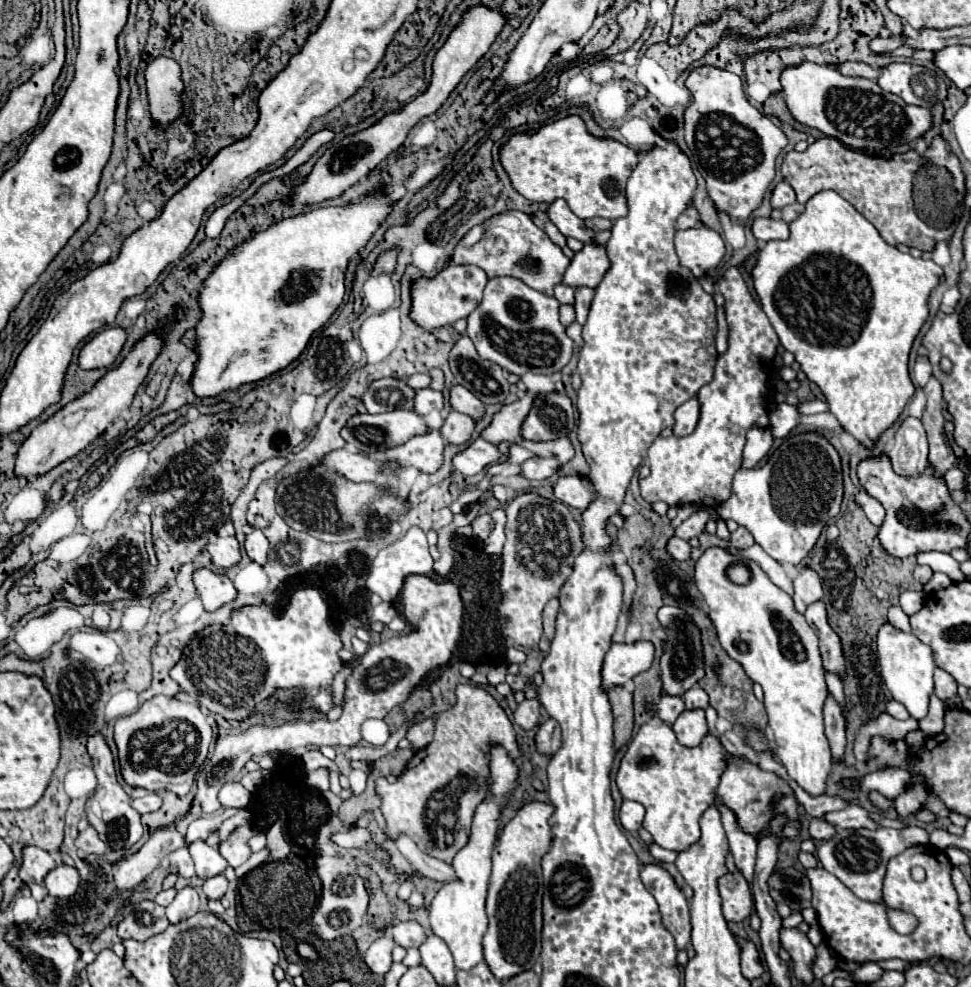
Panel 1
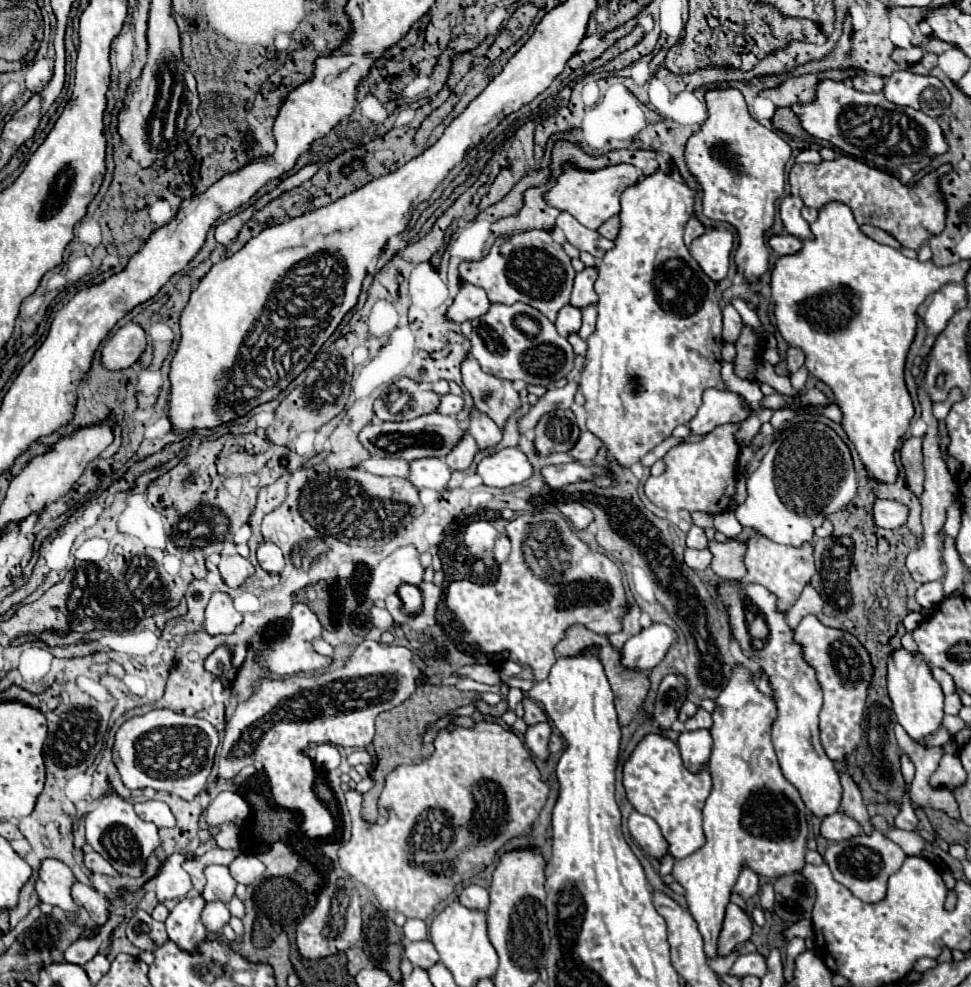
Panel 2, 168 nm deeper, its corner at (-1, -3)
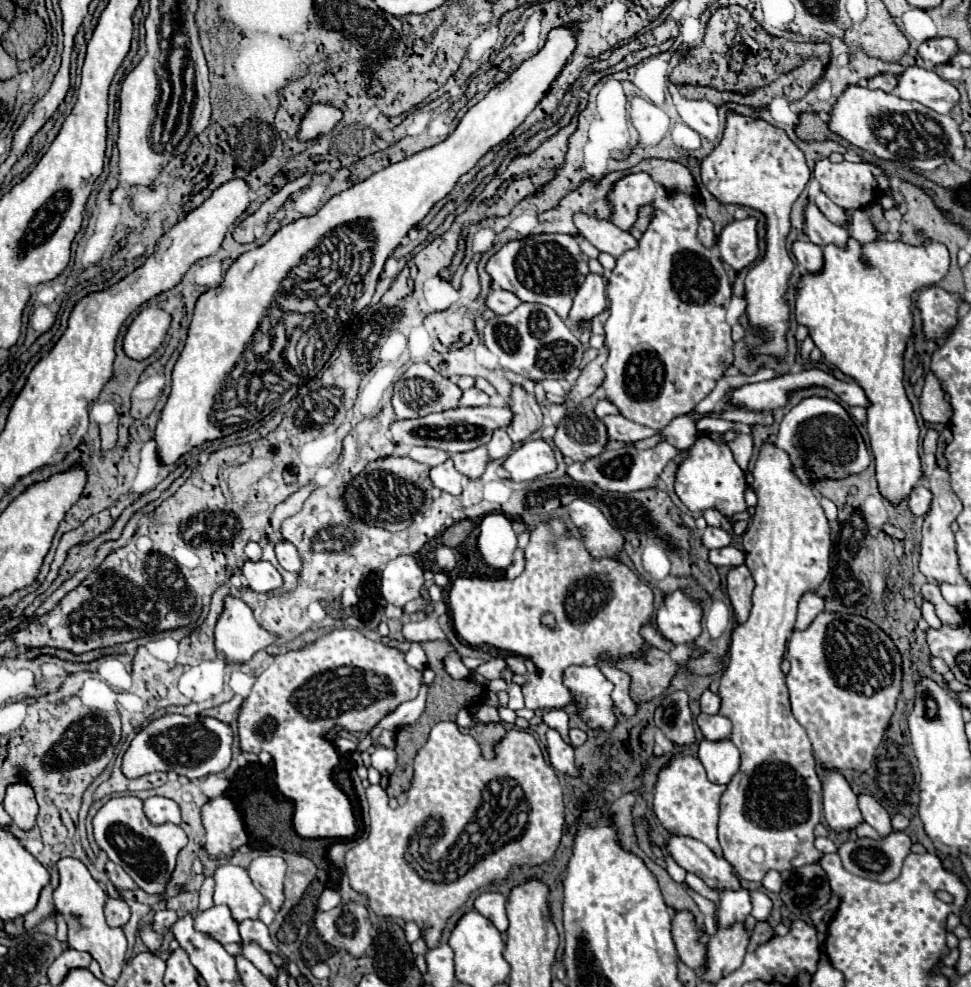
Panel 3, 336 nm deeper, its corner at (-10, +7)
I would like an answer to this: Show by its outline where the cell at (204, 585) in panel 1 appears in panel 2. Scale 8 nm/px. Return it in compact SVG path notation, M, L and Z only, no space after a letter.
M215 592L205 610L205 630L209 636L233 634L235 628L243 622L243 616L233 608L229 594Z

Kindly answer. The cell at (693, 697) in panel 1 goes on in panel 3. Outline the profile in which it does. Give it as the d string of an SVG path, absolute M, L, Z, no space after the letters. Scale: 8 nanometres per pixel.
M700 714L696 718L704 738L708 740L722 740L722 738L728 738L730 736L730 720L720 716L720 714L714 714L714 716L708 716L708 714Z

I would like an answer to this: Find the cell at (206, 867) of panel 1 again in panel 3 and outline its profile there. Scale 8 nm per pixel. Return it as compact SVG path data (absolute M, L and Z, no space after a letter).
M222 864L214 872L216 890L214 904L226 904L232 916L242 922L244 918L258 918L258 910L264 904L264 896L252 884L248 872L236 864Z

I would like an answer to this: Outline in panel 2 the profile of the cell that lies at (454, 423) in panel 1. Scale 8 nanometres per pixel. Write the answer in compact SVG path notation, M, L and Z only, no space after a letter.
M467 434L467 438L463 438L463 442L459 442L459 446L455 446L455 450L445 458L445 462L451 470L467 470L477 452L477 442Z

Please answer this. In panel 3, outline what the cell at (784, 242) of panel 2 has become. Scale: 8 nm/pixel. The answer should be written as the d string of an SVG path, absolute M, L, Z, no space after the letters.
M796 240L792 244L792 252L804 270L818 272L822 268L822 248L818 244L812 244L810 240Z

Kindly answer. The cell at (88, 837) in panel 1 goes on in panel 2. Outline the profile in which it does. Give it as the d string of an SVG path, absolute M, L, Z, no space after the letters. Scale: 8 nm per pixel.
M87 852L85 854L85 866L93 872L93 874L107 874L107 876L117 876L115 868L97 852Z

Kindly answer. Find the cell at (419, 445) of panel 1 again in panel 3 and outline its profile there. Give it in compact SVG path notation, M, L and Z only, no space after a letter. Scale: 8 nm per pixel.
M448 458L444 464L438 464L430 470L430 478L436 488L450 492L450 494L460 494L462 492L462 474L454 468L452 458Z

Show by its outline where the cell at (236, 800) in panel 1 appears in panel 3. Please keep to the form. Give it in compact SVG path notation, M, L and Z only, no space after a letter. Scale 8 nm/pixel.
M218 796L204 804L202 822L206 828L204 848L212 858L226 858L246 844L246 830L240 812L228 796Z

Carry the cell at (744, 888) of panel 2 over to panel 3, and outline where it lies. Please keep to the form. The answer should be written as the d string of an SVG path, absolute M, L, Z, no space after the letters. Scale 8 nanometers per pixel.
M738 888L738 890L728 890L722 892L720 896L720 914L718 914L718 926L728 926L732 922L744 920L752 910L752 900L750 900L750 890L748 888Z

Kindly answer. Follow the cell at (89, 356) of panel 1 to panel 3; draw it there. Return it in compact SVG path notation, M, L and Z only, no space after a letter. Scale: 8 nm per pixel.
M146 306L138 312L124 336L124 354L134 360L148 358L164 340L170 326L170 314L156 306Z

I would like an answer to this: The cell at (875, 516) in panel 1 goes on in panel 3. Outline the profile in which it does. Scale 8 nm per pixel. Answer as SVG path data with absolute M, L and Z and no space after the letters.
M918 484L916 488L912 488L912 492L908 496L908 508L914 516L924 516L930 508L930 500L932 500L930 490L924 484Z

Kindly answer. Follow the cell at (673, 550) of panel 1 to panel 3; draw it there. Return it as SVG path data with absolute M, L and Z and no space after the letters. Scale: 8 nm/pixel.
M728 546L728 548L716 548L716 550L710 550L708 552L708 560L714 564L714 566L738 566L744 562L744 554L734 548L734 546Z

